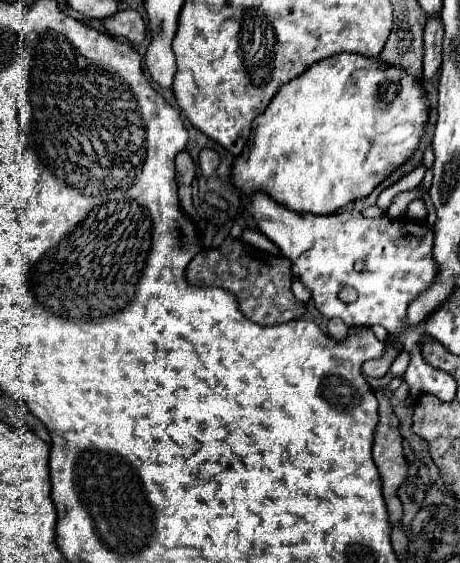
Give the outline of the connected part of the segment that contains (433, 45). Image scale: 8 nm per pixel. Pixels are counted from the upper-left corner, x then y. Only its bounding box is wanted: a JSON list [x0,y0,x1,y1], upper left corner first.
[424,18,442,80]

